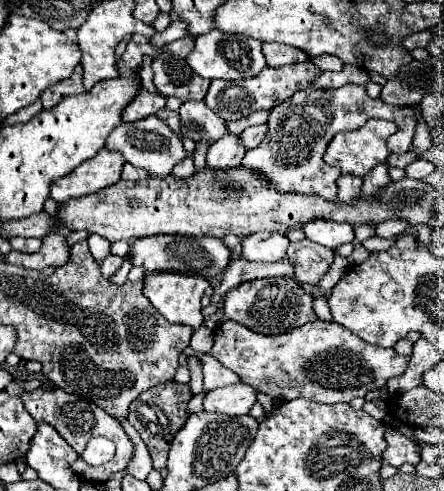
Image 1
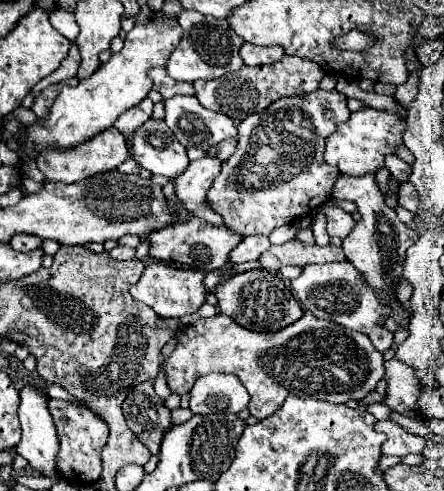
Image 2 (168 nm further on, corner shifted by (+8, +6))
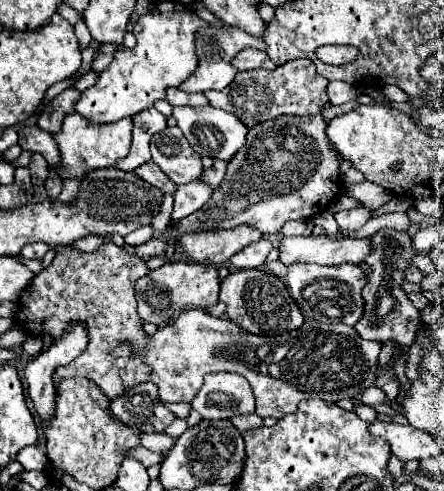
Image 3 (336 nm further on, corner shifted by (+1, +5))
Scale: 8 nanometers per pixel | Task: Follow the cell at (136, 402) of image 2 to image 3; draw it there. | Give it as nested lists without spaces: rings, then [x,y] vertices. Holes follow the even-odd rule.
[[[143,382],[111,402],[111,412],[139,432],[165,432],[175,414],[159,400],[157,386]]]

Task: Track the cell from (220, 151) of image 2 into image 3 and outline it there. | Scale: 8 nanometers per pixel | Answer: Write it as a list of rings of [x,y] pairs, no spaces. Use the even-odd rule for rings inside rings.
[[[215,160],[213,168],[205,170],[203,178],[207,180],[207,184],[211,184],[213,188],[217,188],[217,186],[219,186],[219,182],[223,180],[223,174],[225,174],[225,168],[227,168],[227,162],[225,162],[225,160]]]

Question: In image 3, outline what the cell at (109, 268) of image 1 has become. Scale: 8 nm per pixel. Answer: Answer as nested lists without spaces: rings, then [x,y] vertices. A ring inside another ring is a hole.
[[[149,240],[149,242],[145,242],[145,244],[141,244],[141,246],[129,246],[129,244],[125,244],[125,250],[127,252],[131,252],[131,254],[137,254],[139,258],[143,258],[143,260],[147,260],[147,258],[153,258],[153,256],[163,256],[165,254],[165,240]]]

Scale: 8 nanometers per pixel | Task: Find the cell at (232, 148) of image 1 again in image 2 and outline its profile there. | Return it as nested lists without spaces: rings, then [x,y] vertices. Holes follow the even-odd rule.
[[[202,157],[198,161],[190,161],[188,169],[174,179],[176,197],[184,205],[184,209],[190,215],[202,217],[210,221],[212,225],[222,225],[222,217],[208,209],[206,205],[206,193],[214,181],[214,177],[220,173],[222,161],[216,157]]]

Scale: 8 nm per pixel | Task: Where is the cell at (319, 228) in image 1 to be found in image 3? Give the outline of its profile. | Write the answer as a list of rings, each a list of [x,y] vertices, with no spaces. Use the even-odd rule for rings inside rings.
[[[367,208],[339,210],[339,212],[335,214],[335,220],[337,220],[339,228],[349,230],[349,232],[357,232],[359,228],[363,228],[369,218],[371,218],[371,210],[367,210]]]

